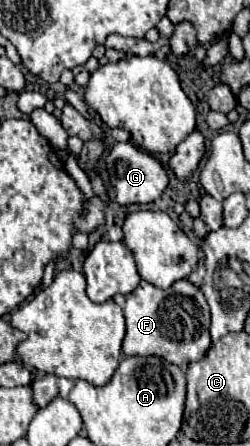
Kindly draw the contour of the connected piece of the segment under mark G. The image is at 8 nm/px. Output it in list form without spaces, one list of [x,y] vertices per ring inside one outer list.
[[[114,142],[114,146],[104,156],[104,168],[108,182],[114,188],[114,200],[122,206],[126,204],[150,204],[162,196],[168,188],[168,172],[150,152],[138,148],[132,142]]]

